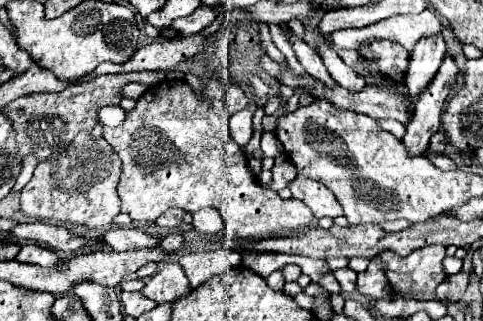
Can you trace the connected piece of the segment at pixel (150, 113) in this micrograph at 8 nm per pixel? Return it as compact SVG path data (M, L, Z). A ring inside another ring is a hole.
M164 80L150 86L142 94L142 98L144 98L144 126L156 126L156 130L164 134L164 142L172 142L172 150L176 150L176 154L172 154L172 158L168 158L164 166L156 166L156 170L140 170L140 166L136 166L136 158L132 158L132 146L128 146L128 142L132 142L132 134L140 134L140 102L136 104L134 110L126 112L126 120L120 126L116 128L102 126L104 140L116 150L116 154L122 160L122 174L118 182L118 196L122 202L120 210L126 212L134 222L154 222L168 208L178 206L190 214L194 214L200 208L218 208L224 218L226 234L238 240L264 240L274 234L286 234L292 230L304 230L314 226L314 216L310 214L310 208L306 204L294 198L284 200L278 196L278 192L266 190L258 184L256 176L248 166L244 150L230 136L228 120L232 112L244 110L250 102L238 86L234 84L224 86L218 80L206 80L206 100L200 100L184 80Z

